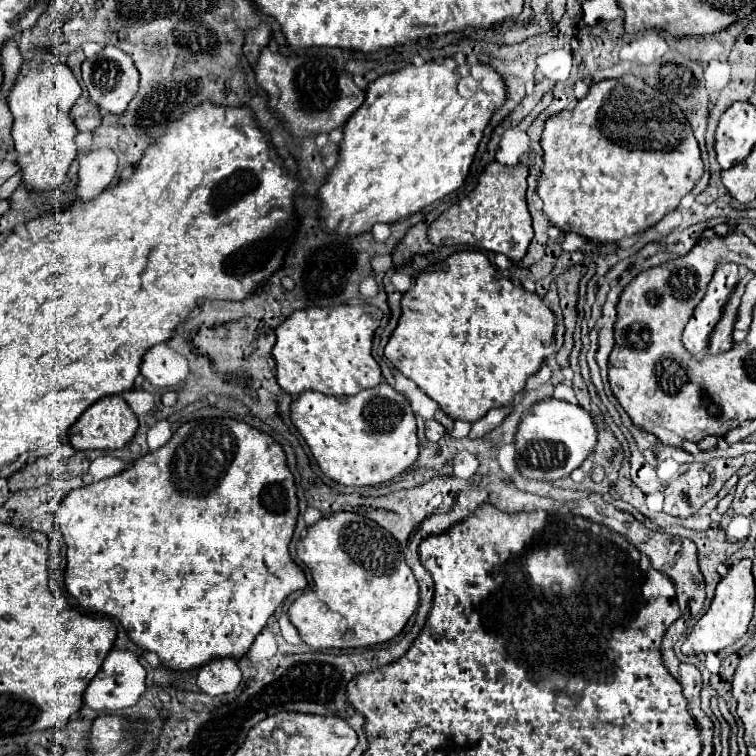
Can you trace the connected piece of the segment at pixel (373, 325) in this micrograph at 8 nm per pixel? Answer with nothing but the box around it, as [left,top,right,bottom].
[273,304,383,396]

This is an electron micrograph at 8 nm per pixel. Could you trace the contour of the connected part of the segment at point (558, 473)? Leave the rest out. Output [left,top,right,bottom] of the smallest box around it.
[515,398,597,482]

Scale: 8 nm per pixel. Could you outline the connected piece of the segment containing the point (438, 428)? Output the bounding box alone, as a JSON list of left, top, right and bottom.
[425,420,445,442]

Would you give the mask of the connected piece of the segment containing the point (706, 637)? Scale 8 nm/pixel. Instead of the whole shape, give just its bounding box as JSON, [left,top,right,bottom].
[681,558,755,654]

